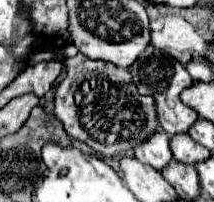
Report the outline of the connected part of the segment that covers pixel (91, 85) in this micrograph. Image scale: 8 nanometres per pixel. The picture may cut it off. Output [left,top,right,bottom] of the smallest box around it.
[54,54,158,158]

